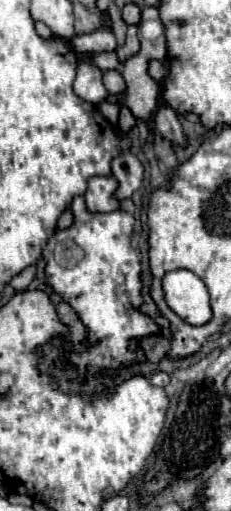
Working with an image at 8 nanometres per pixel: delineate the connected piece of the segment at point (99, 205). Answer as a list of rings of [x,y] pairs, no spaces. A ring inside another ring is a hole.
[[[93,176],[87,182],[87,192],[85,192],[85,202],[91,212],[113,212],[119,210],[119,198],[115,196],[117,192],[117,180],[113,176]]]

